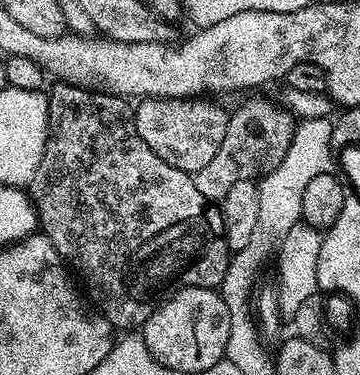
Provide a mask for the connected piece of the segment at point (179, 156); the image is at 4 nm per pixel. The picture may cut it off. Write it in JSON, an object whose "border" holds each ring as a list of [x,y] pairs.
{"border":[[[206,98],[189,100],[151,100],[141,101],[142,105],[134,108],[134,125],[148,142],[148,146],[168,166],[176,166],[176,170],[184,170],[191,174],[204,170],[216,150],[220,150],[220,142],[224,142],[224,130],[228,130],[230,112],[218,104],[209,104]]]}

